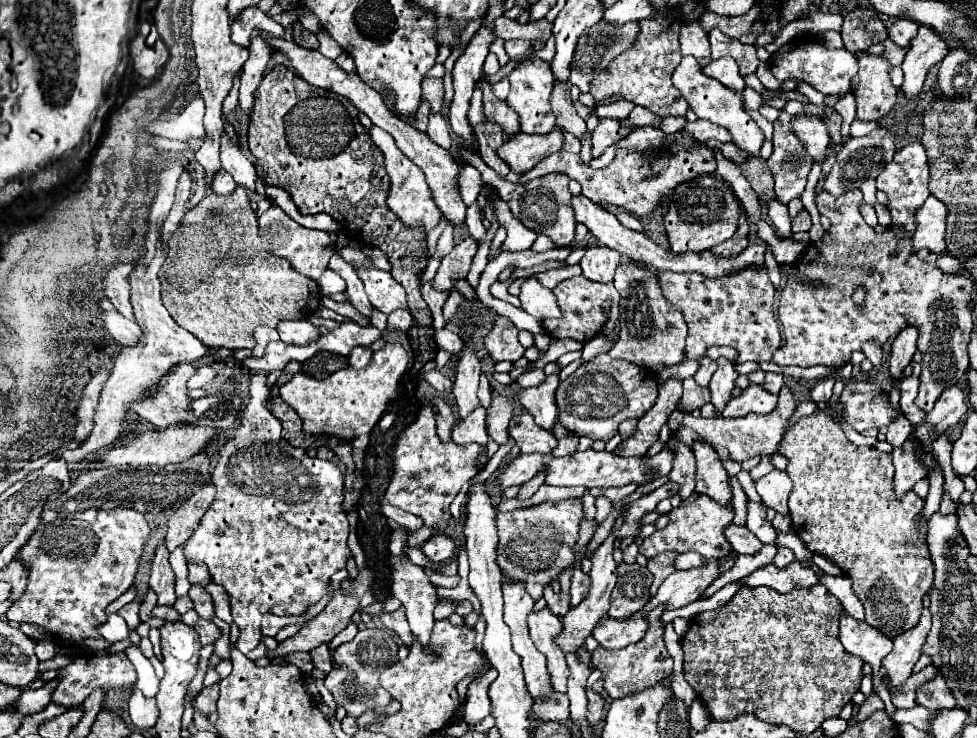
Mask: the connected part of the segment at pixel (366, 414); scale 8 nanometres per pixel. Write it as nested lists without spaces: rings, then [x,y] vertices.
[[[387,343],[373,353],[369,367],[353,369],[345,367],[327,379],[315,379],[305,373],[297,373],[291,381],[281,385],[279,395],[289,403],[303,421],[303,431],[313,435],[329,435],[343,441],[369,433],[385,411],[385,405],[399,395],[399,381],[409,367],[409,355],[399,343]]]

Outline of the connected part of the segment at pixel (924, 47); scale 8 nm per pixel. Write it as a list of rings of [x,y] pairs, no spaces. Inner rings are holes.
[[[919,27],[919,33],[911,41],[911,49],[903,61],[903,93],[907,97],[915,97],[925,81],[925,75],[931,65],[939,63],[949,53],[949,45],[945,39],[939,37],[933,27]]]

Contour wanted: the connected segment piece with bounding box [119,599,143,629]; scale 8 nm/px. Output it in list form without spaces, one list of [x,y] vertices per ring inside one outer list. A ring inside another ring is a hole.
[[[135,599],[133,603],[127,603],[123,609],[119,609],[121,617],[127,621],[129,629],[135,629],[139,625],[139,607],[141,607],[143,599]]]

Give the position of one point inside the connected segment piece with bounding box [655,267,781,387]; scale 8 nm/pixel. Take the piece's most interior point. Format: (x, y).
(737, 310)

